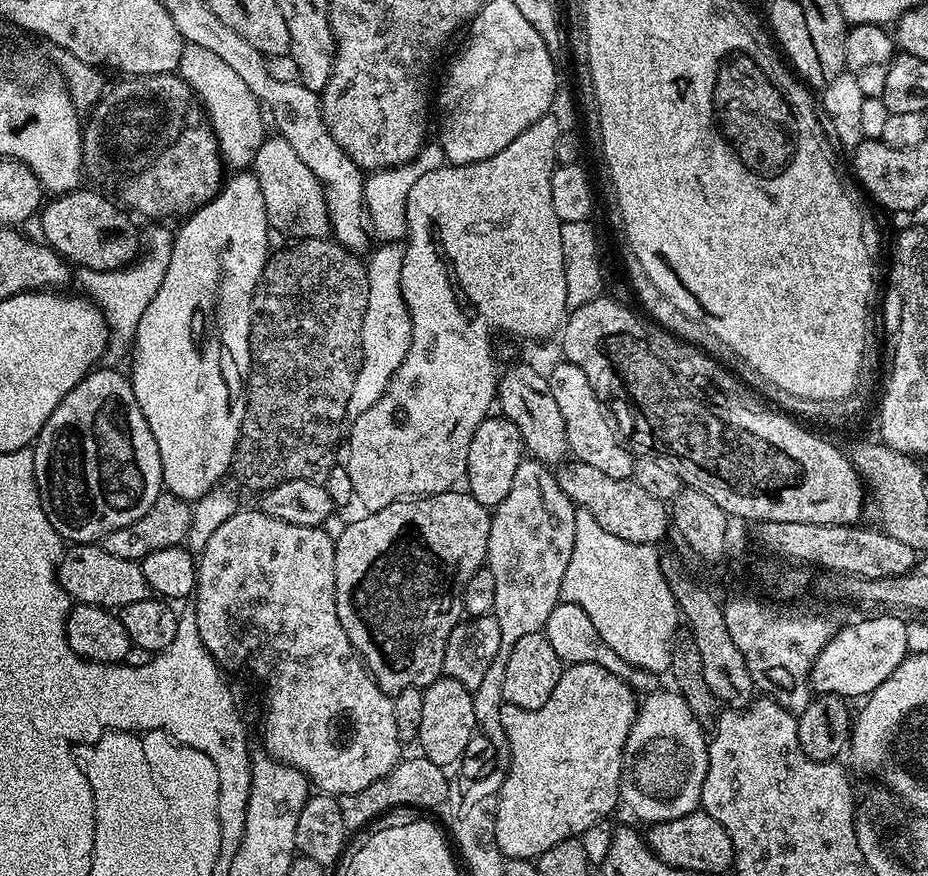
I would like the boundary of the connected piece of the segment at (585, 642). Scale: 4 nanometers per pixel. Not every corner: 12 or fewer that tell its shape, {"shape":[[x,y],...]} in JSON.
{"shape":[[563,600],[544,627],[566,664],[597,664],[633,691],[659,675],[626,662],[580,606]]}

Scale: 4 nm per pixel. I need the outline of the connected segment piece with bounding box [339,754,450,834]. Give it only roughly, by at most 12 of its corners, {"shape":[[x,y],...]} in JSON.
{"shape":[[423,754],[339,797],[349,833],[391,808],[436,808],[450,777]]}

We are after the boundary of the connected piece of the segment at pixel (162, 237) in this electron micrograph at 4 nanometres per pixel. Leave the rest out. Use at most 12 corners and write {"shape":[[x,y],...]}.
{"shape":[[141,227],[124,268],[79,265],[73,281],[99,305],[109,351],[124,353],[166,278],[175,233]]}

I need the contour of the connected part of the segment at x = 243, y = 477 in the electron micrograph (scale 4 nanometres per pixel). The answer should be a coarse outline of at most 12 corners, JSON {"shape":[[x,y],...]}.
{"shape":[[273,251],[231,471],[323,482],[363,360],[368,269]]}

